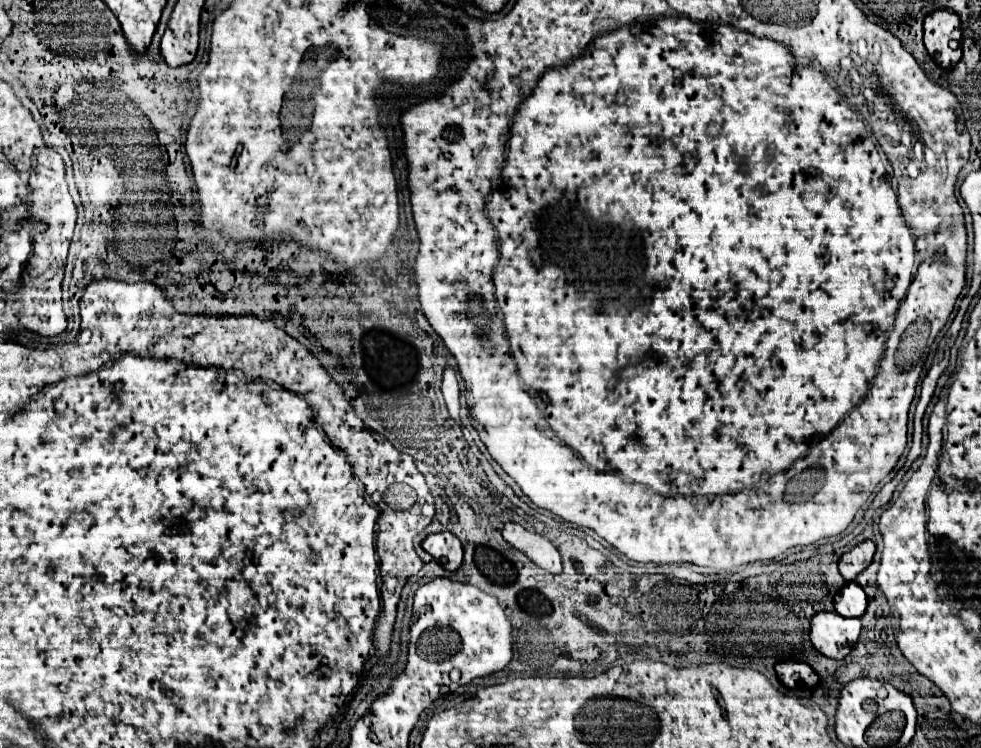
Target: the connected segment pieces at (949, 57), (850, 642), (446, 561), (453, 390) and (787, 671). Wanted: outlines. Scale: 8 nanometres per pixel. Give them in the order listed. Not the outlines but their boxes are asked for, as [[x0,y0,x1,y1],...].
[[925,8,961,68],[811,612,861,660],[423,532,463,572],[441,368,461,420],[777,662,819,688]]

